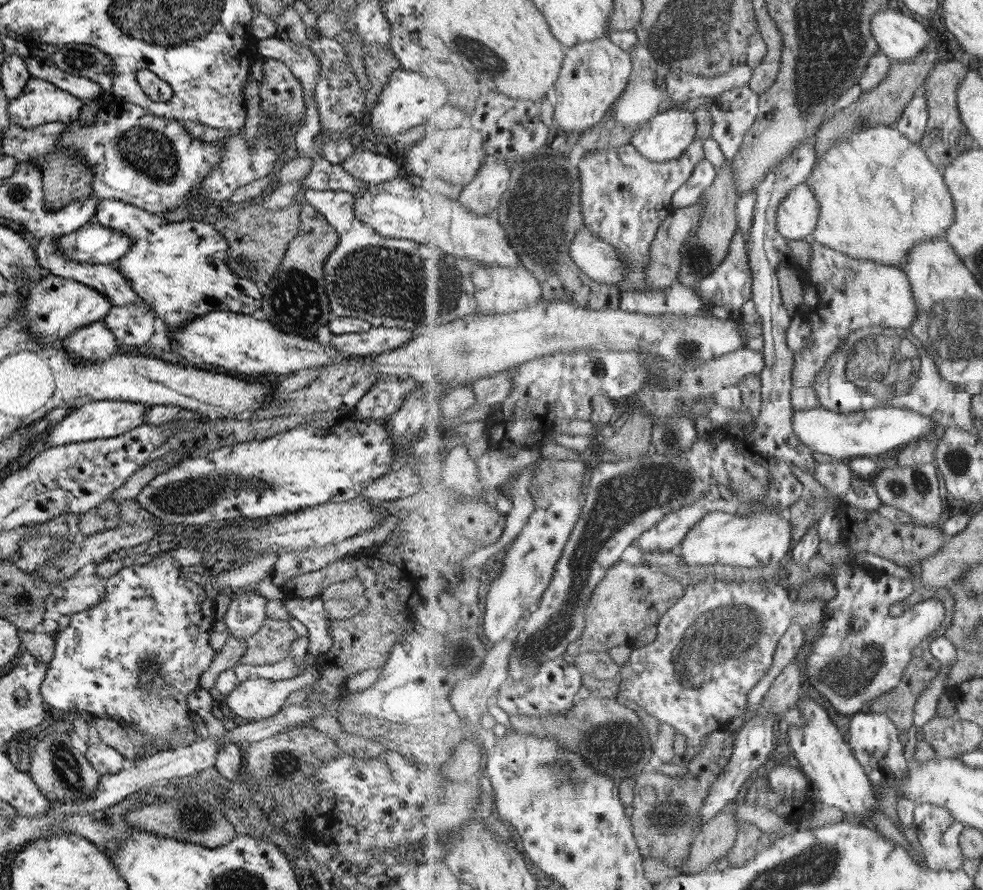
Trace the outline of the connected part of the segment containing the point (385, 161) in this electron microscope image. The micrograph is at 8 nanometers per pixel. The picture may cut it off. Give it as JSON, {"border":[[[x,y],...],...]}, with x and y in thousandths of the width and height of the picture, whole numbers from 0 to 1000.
{"border":[[[370,162],[361,164],[357,178],[349,180],[346,187],[353,196],[371,207],[388,207],[400,202],[410,191],[406,179],[375,171]]]}

